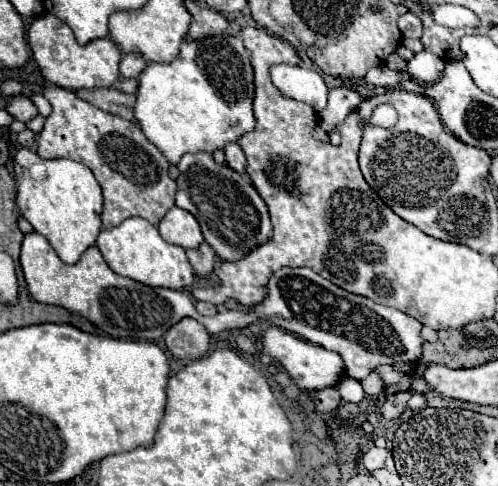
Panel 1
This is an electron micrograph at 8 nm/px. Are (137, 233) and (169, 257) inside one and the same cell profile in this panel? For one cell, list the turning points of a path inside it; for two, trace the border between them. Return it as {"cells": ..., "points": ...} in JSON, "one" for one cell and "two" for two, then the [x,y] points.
{"cells":"one","points":[[166,253]]}

